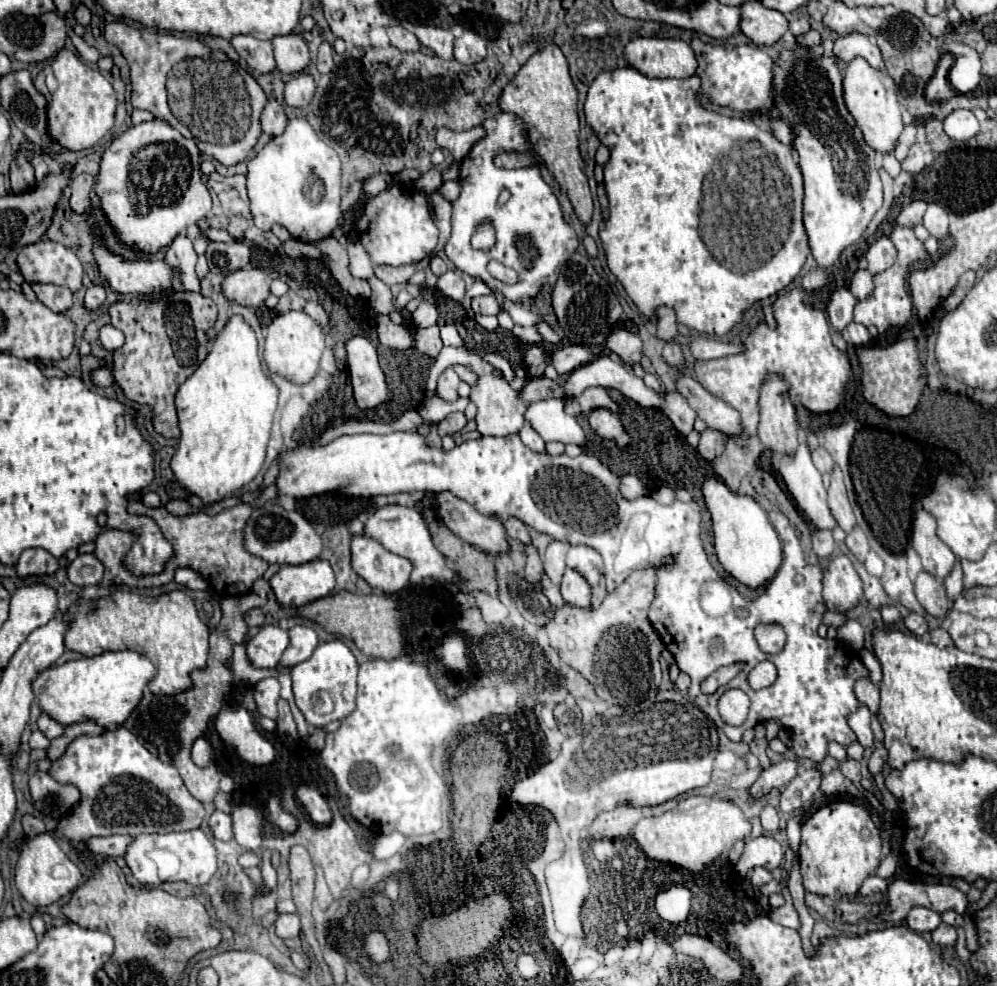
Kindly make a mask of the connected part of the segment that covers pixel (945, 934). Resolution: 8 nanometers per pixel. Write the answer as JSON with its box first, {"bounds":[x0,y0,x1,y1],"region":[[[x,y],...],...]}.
{"bounds":[932,924,956,946],"region":[[[940,924],[934,932],[932,932],[932,940],[936,944],[942,944],[942,946],[954,946],[954,940],[956,938],[956,930],[948,924]]]}

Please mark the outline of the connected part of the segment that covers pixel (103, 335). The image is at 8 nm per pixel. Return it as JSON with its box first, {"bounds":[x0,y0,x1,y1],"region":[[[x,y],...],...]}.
{"bounds":[100,326,124,350],"region":[[[104,326],[100,330],[100,342],[106,350],[116,350],[124,344],[124,334],[114,326]]]}

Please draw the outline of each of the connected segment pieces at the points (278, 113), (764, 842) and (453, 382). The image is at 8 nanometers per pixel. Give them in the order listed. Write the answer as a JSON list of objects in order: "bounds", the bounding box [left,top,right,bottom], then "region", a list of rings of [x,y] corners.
[{"bounds":[262,96,288,136],"region":[[[270,96],[264,106],[264,112],[262,112],[262,130],[268,136],[278,136],[284,132],[286,122],[288,122],[288,118],[284,114],[284,106],[274,96]]]},{"bounds":[734,836,784,876],"region":[[[770,836],[748,838],[744,854],[740,856],[740,860],[736,862],[734,868],[742,876],[750,868],[756,868],[756,866],[764,866],[768,870],[774,870],[774,868],[778,868],[782,864],[782,858],[784,858],[784,850],[782,850],[778,840],[774,840]]]},{"bounds":[436,368,460,402],"region":[[[446,368],[446,370],[440,374],[440,378],[438,378],[436,394],[438,394],[440,398],[448,400],[448,402],[454,402],[454,400],[458,398],[458,392],[456,392],[458,384],[460,384],[460,378],[458,378],[458,374],[454,372],[454,368]]]}]

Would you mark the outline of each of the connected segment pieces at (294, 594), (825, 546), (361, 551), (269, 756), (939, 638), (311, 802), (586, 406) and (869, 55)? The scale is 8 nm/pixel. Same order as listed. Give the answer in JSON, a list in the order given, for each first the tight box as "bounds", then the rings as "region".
[{"bounds":[270,560,334,608],"region":[[[312,560],[300,566],[280,566],[270,586],[284,608],[300,608],[334,590],[334,572],[326,560]]]},{"bounds":[812,530,834,558],"region":[[[814,530],[812,532],[812,544],[814,544],[814,552],[818,558],[826,558],[834,552],[834,538],[830,530]]]},{"bounds":[352,536,412,594],"region":[[[352,536],[352,570],[370,586],[380,588],[386,594],[396,594],[408,584],[412,564],[406,558],[388,552],[378,540],[372,540],[370,536]]]},{"bounds":[216,706,276,766],"region":[[[224,706],[216,716],[216,730],[248,764],[266,766],[276,756],[274,746],[258,734],[251,715],[242,706]]]},{"bounds":[928,628,952,648],"region":[[[936,628],[936,630],[932,630],[932,632],[928,634],[928,638],[930,638],[932,644],[936,644],[936,646],[940,646],[940,648],[952,644],[952,640],[950,640],[950,636],[948,636],[948,632],[946,632],[944,628]]]},{"bounds":[296,786,332,824],"region":[[[300,786],[296,790],[296,796],[302,802],[302,806],[306,808],[312,822],[328,824],[332,820],[328,800],[320,794],[320,790],[316,786]]]},{"bounds":[578,386,622,414],"region":[[[596,386],[596,388],[586,388],[586,390],[580,394],[578,402],[580,402],[582,414],[590,414],[594,408],[608,408],[608,410],[612,410],[614,414],[620,414],[620,412],[622,412],[620,406],[618,406],[616,402],[612,402],[612,398],[608,396],[606,388],[600,388],[600,386]]]},{"bounds":[834,32,882,68],"region":[[[848,32],[848,36],[840,36],[834,44],[834,56],[842,62],[850,62],[856,56],[866,58],[874,68],[882,68],[882,56],[876,42],[862,32]]]}]

